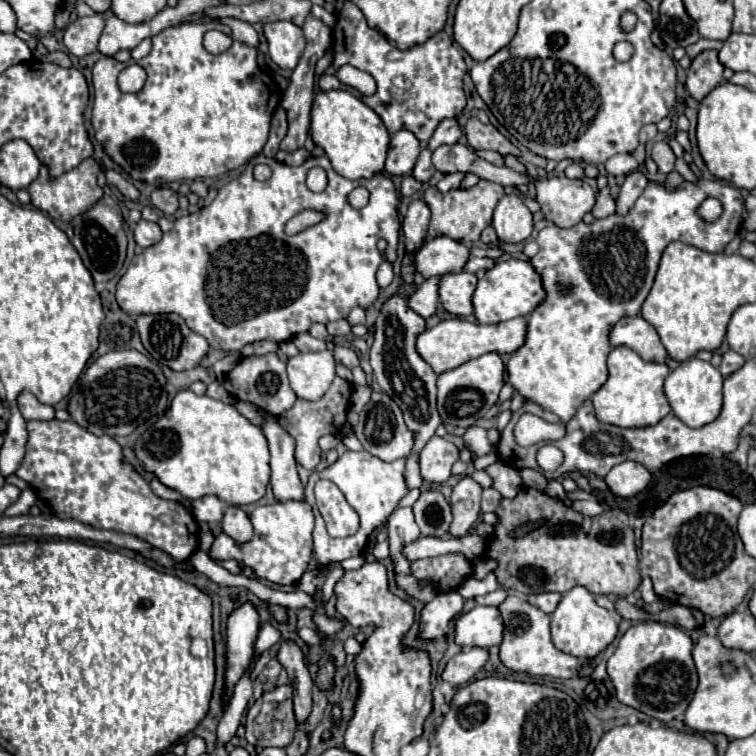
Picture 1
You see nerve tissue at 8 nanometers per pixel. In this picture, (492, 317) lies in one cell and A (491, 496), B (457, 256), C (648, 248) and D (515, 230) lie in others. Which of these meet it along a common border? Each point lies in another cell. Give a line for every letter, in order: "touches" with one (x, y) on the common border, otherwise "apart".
A: apart
B: apart
C: touches (541, 285)
D: apart

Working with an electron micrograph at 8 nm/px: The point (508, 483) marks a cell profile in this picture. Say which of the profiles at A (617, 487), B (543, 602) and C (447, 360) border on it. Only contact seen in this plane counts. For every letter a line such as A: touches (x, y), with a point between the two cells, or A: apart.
A: apart
B: apart
C: apart

